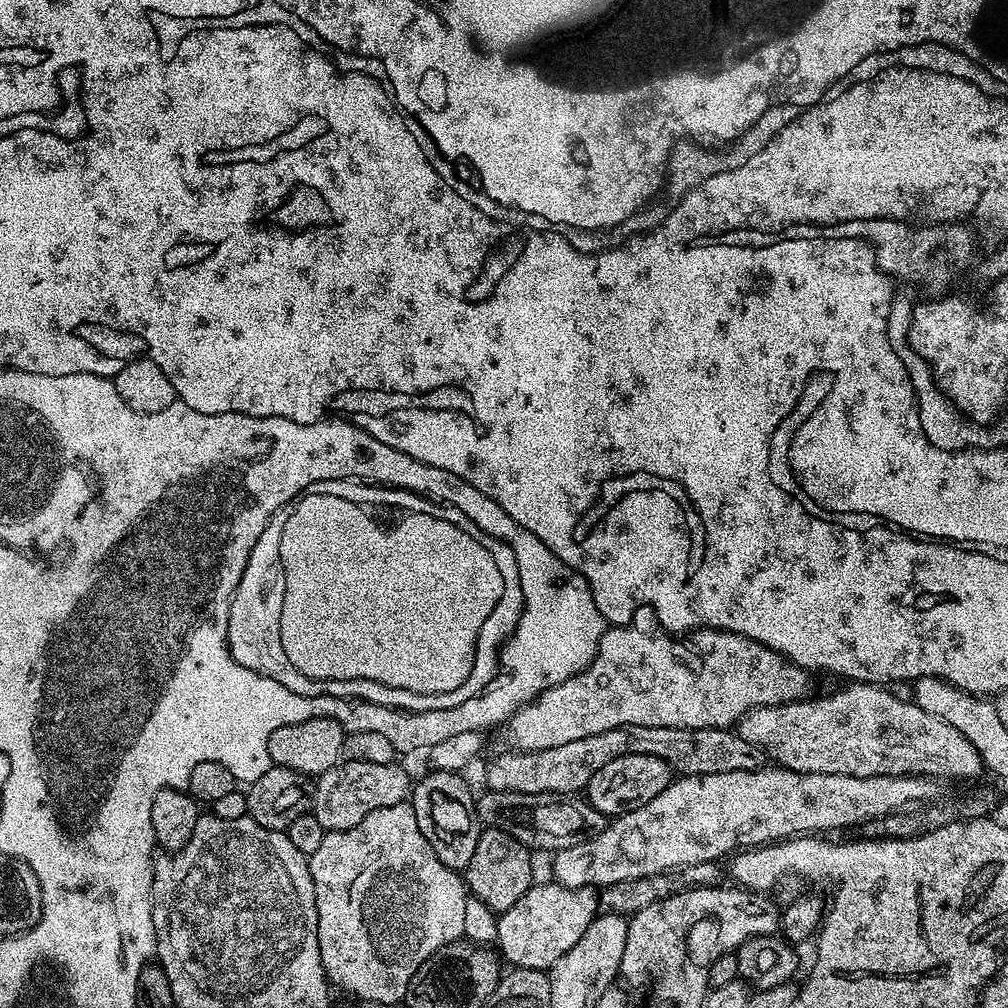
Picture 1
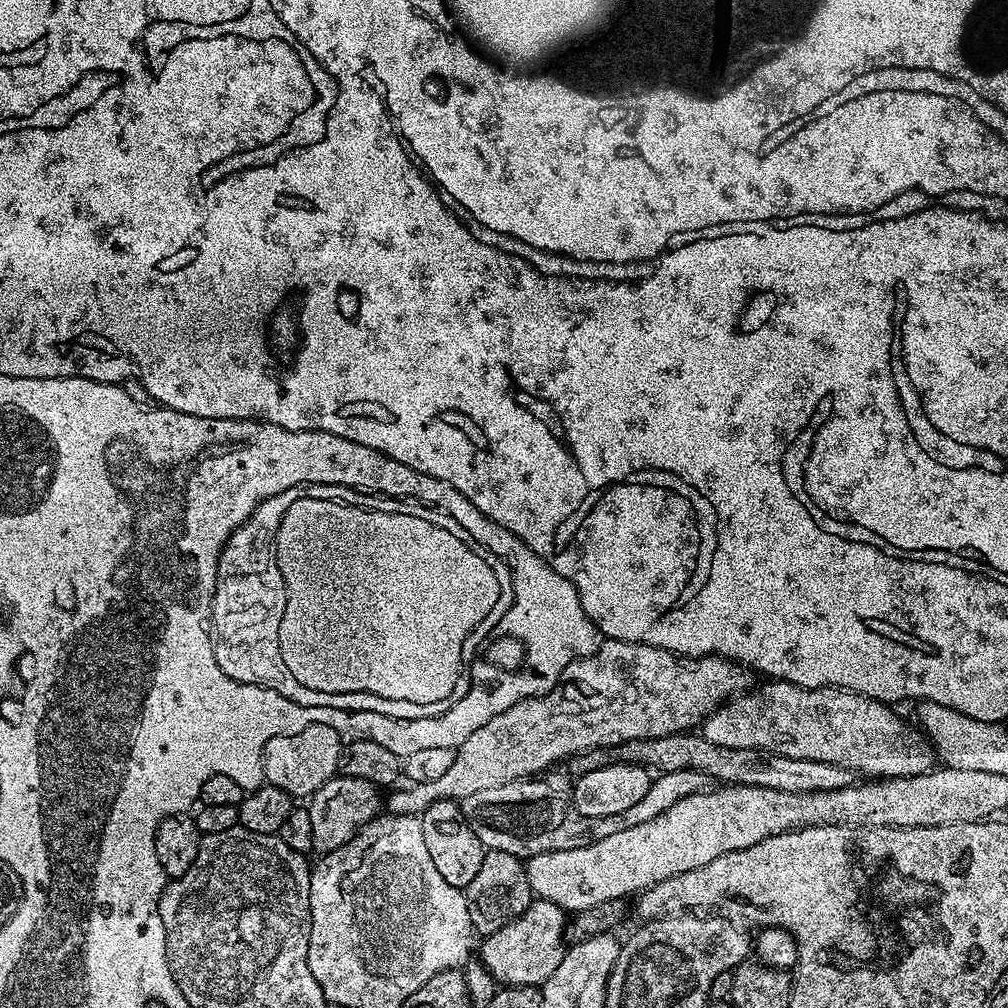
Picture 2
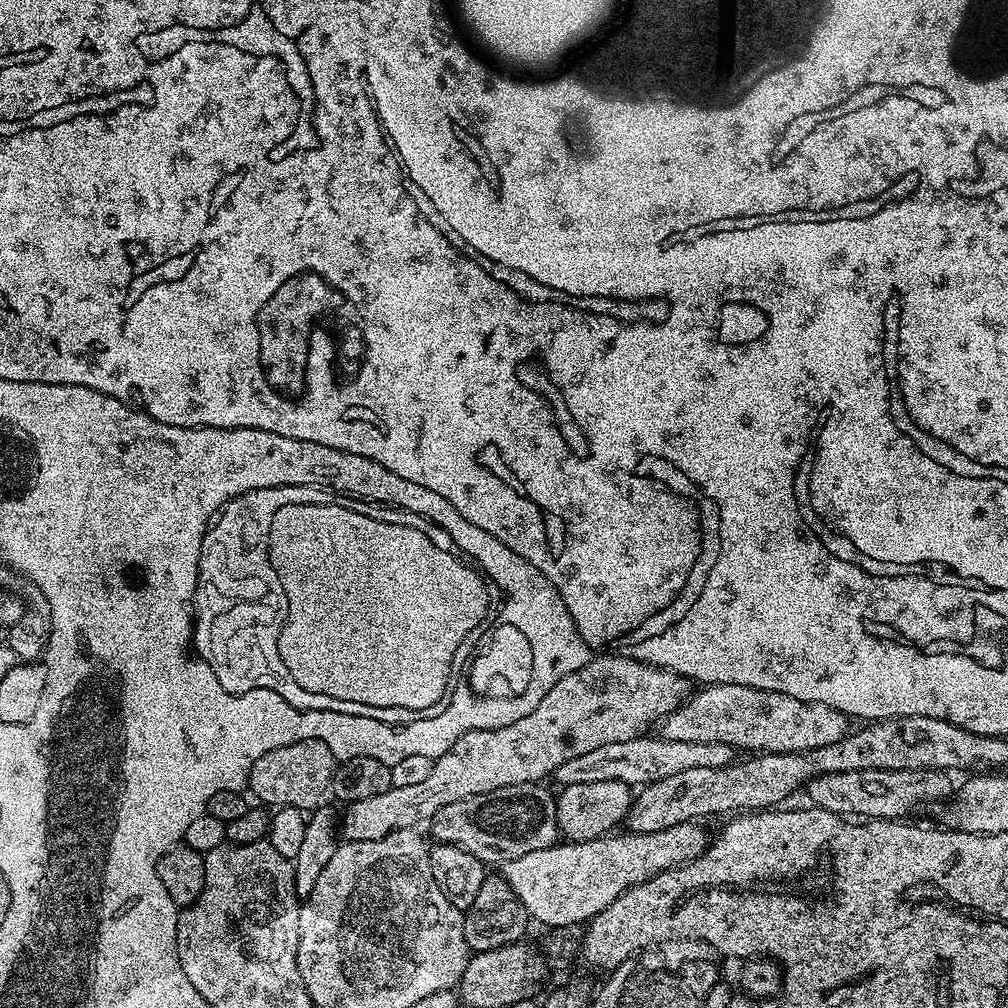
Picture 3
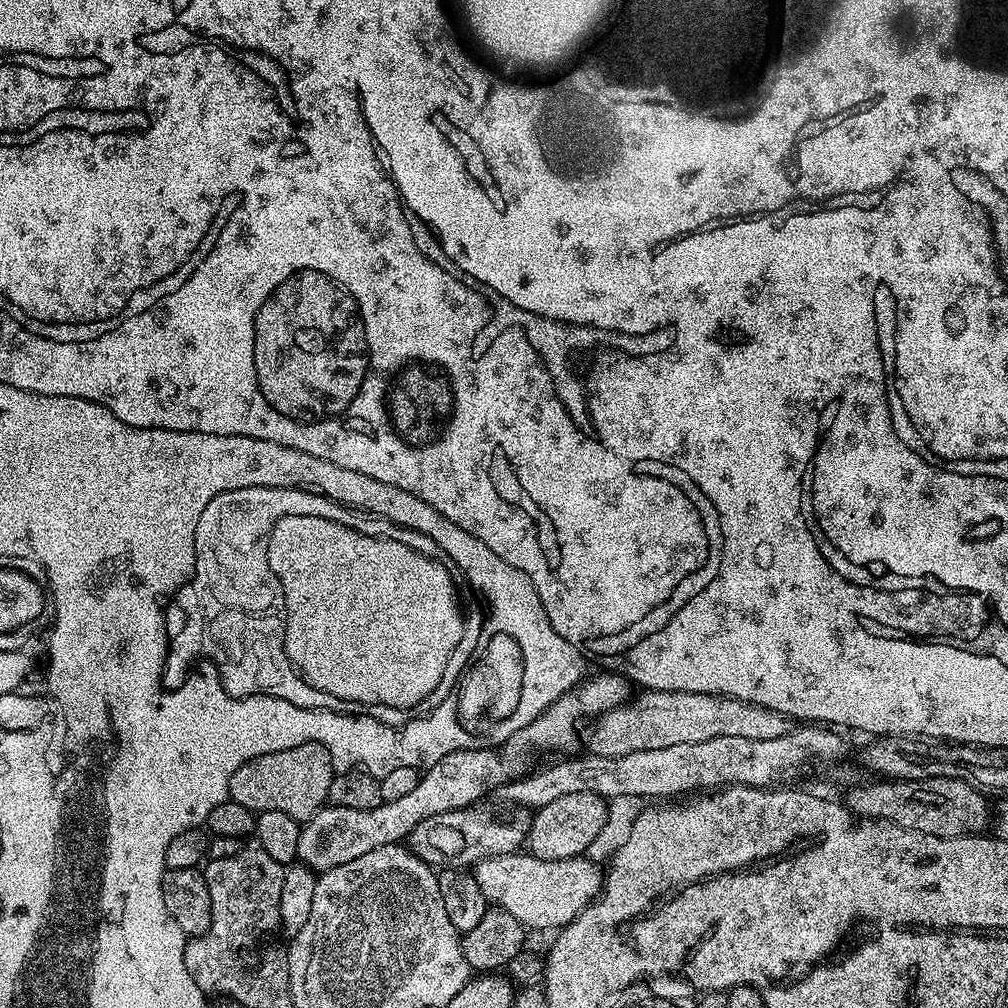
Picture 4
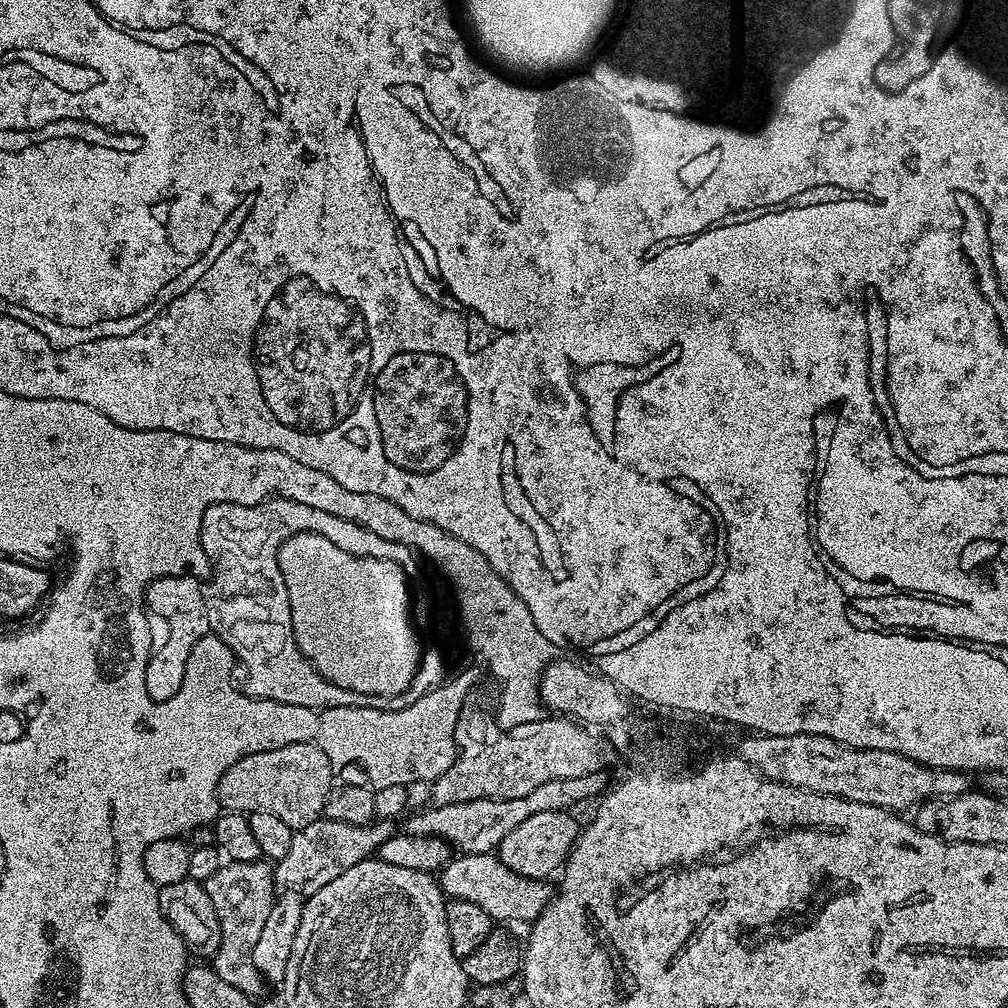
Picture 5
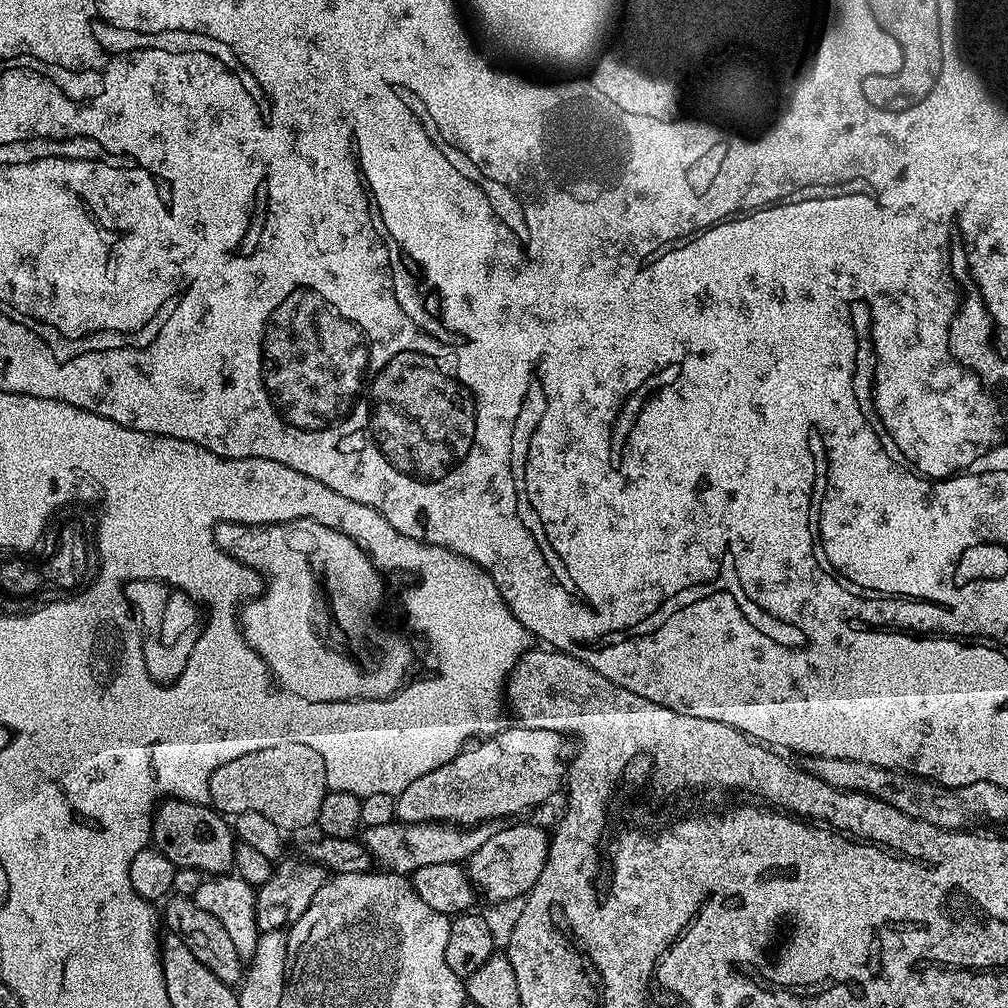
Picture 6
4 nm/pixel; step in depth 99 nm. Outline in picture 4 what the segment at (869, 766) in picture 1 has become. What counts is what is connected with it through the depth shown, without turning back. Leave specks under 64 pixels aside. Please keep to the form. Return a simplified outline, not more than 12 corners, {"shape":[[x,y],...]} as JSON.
{"shape":[[653,692],[588,732],[593,756],[778,738],[789,717],[729,696]]}

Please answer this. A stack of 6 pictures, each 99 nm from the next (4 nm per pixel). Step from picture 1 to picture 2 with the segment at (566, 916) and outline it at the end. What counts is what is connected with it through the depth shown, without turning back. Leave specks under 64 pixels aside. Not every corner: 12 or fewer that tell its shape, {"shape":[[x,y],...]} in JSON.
{"shape":[[533,899],[483,937],[497,985],[543,986],[566,951],[566,913]]}

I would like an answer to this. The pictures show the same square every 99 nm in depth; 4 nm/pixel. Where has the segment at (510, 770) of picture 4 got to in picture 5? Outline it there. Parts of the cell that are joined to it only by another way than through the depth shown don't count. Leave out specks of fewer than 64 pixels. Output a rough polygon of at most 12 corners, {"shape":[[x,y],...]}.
{"shape":[[391,820],[295,829],[275,883],[305,898],[375,857]]}

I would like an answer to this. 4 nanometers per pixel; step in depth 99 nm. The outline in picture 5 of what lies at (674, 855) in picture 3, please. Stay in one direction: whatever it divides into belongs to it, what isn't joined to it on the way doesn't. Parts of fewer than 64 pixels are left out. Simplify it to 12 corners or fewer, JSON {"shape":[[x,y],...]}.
{"shape":[[492,852],[460,854],[438,873],[445,897],[493,921],[536,920],[551,883]]}

